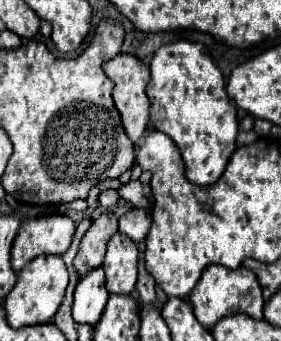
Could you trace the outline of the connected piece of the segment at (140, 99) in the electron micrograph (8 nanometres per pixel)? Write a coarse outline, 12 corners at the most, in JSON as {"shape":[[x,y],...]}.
{"shape":[[121,53],[103,65],[133,145],[149,123],[149,67]]}

